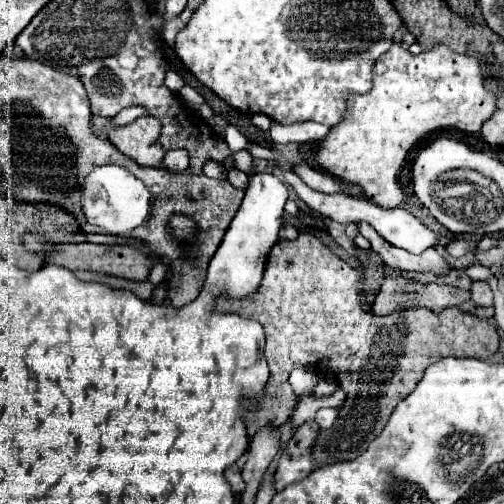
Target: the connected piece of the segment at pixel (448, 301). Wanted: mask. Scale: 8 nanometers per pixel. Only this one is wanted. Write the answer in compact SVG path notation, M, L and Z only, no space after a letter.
M393 270L393 276L387 276L379 294L375 296L371 314L373 316L387 316L399 310L409 310L415 306L423 306L435 314L443 312L451 306L461 306L467 298L457 294L457 288L443 286L443 284L421 284L413 280L405 280L399 270Z

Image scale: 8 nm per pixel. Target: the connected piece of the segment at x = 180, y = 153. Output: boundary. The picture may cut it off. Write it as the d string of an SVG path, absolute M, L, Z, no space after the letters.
M171 150L163 158L163 168L175 170L175 172L185 172L189 166L189 154L187 150Z

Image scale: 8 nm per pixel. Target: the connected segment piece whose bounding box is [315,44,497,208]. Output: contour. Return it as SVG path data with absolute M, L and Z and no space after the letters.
M393 44L373 68L373 88L367 94L349 94L347 114L343 122L335 124L329 134L319 142L317 164L331 176L361 184L366 197L384 208L398 207L403 201L403 191L397 174L411 146L427 132L439 128L457 128L463 132L479 132L483 122L497 110L497 98L485 88L479 58L465 56L449 50L447 46L435 46L429 52L411 54L401 46Z

